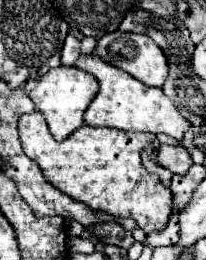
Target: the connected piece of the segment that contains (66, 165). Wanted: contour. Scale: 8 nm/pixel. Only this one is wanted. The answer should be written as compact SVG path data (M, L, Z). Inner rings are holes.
M40 112L22 114L18 132L24 154L42 168L44 178L60 192L92 210L134 218L136 224L146 230L146 234L166 228L172 208L172 192L164 188L158 176L148 172L142 164L142 150L146 144L154 142L154 134L122 132L116 128L96 128L82 124L66 140L58 142L52 138Z

